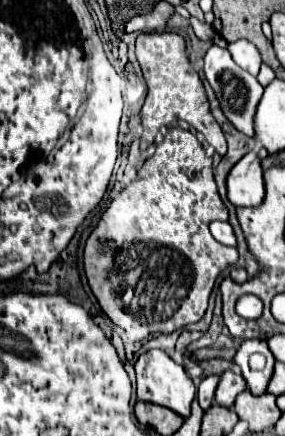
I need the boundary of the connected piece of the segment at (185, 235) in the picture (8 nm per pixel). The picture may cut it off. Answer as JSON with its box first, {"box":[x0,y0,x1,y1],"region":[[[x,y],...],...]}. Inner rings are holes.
{"box":[84,127,238,341],"region":[[[170,127],[162,139],[162,143],[156,145],[156,151],[152,157],[148,157],[144,161],[144,165],[138,169],[138,177],[120,193],[120,197],[114,197],[110,207],[104,211],[104,215],[100,217],[98,225],[94,227],[94,231],[90,233],[88,241],[86,241],[86,247],[84,247],[84,273],[86,273],[86,279],[88,279],[88,285],[96,297],[96,301],[100,303],[100,309],[108,315],[108,319],[120,327],[128,339],[132,341],[144,341],[144,339],[150,339],[154,337],[156,333],[172,333],[176,329],[182,329],[190,323],[196,323],[202,319],[206,307],[208,307],[208,297],[210,297],[210,291],[214,287],[214,281],[216,277],[228,269],[230,265],[234,265],[238,261],[238,249],[236,247],[226,247],[222,243],[218,243],[208,225],[210,221],[228,221],[228,209],[224,207],[220,195],[218,195],[218,189],[216,189],[216,183],[214,183],[214,173],[212,173],[212,159],[206,157],[200,141],[196,139],[194,133],[186,131],[186,129],[180,129],[180,127]]]}

